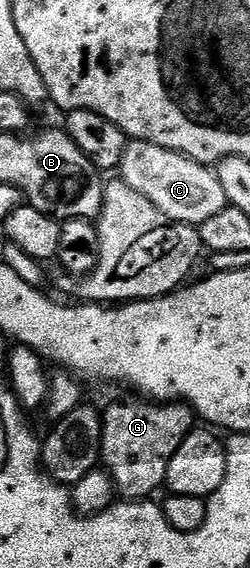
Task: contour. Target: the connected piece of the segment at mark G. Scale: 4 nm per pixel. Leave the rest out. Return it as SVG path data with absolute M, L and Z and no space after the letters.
M130 397L127 403L114 403L102 416L101 466L119 496L126 501L146 501L166 481L168 461L180 449L184 437L195 430L193 407L182 401L143 401Z

